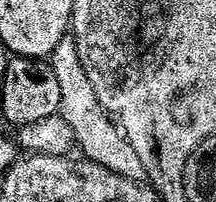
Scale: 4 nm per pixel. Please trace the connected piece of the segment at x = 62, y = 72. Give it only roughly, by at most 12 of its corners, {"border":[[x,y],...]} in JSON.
{"border":[[75,35],[50,63],[59,115],[85,157],[144,184],[138,150],[98,102]]}

